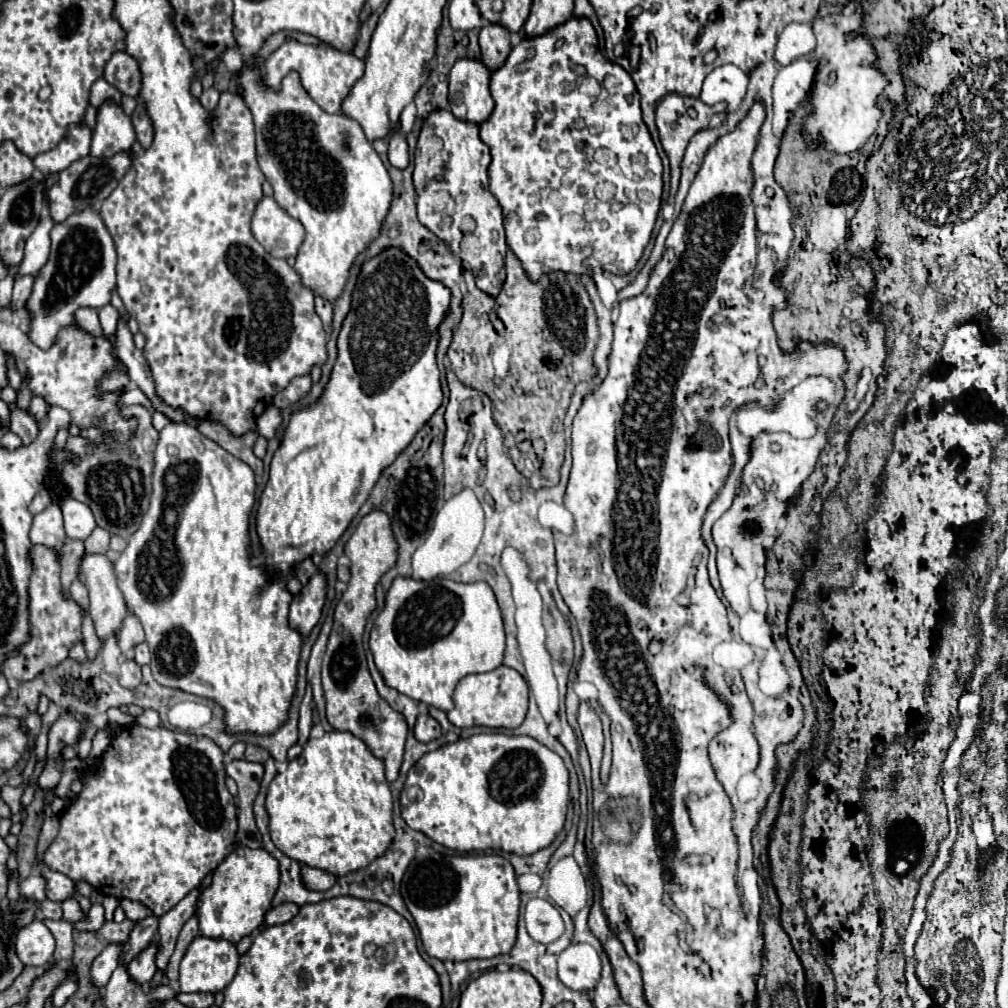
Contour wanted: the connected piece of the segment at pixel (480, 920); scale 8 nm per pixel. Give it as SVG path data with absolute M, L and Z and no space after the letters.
M430 851L410 863L400 883L400 895L416 921L422 945L430 957L442 961L488 959L508 953L516 941L520 891L510 861L500 855L440 855Z

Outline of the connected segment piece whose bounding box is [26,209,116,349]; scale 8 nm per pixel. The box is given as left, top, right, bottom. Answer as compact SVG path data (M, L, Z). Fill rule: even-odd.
M84 209L78 215L70 215L64 223L52 229L50 261L38 271L28 309L34 313L30 339L34 345L48 349L62 327L70 325L78 307L100 309L110 303L110 291L116 287L116 249L114 241L104 227L98 211Z

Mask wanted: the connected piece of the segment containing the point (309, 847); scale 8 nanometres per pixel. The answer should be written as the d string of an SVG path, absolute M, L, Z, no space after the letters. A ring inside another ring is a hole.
M330 731L320 739L310 737L304 751L288 761L288 769L272 779L266 793L272 843L286 857L330 871L338 877L366 867L386 851L394 837L393 808L392 793L384 777L384 761L374 757L368 745L348 731Z

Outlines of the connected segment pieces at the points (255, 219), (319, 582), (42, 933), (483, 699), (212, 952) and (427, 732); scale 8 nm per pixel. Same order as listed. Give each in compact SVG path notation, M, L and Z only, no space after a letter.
M264 195L252 215L252 235L272 257L294 257L304 241L302 223L274 201Z
M314 573L306 587L290 603L290 627L308 637L322 615L326 599L326 581L322 573Z
M32 921L16 937L16 953L24 965L44 965L52 959L54 937L42 921Z
M506 665L494 671L466 675L454 689L454 709L448 711L448 719L456 727L492 727L492 729L516 729L528 711L528 683L524 677Z
M196 937L182 963L180 963L180 991L184 993L220 993L232 981L238 969L238 953L236 947L228 941L214 941L206 937Z
M418 715L416 719L416 725L414 725L414 737L422 743L428 743L428 741L434 741L442 735L442 729L438 725L436 719L432 719L430 715Z

